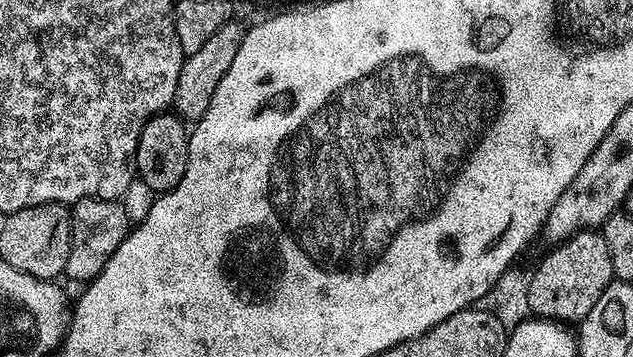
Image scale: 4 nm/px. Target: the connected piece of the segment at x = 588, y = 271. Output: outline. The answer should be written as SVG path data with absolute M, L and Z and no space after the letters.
M598 229L579 230L564 239L558 246L543 254L531 271L529 284L529 310L532 315L552 320L581 320L601 300L601 292L615 278L609 260L609 244L605 244Z

